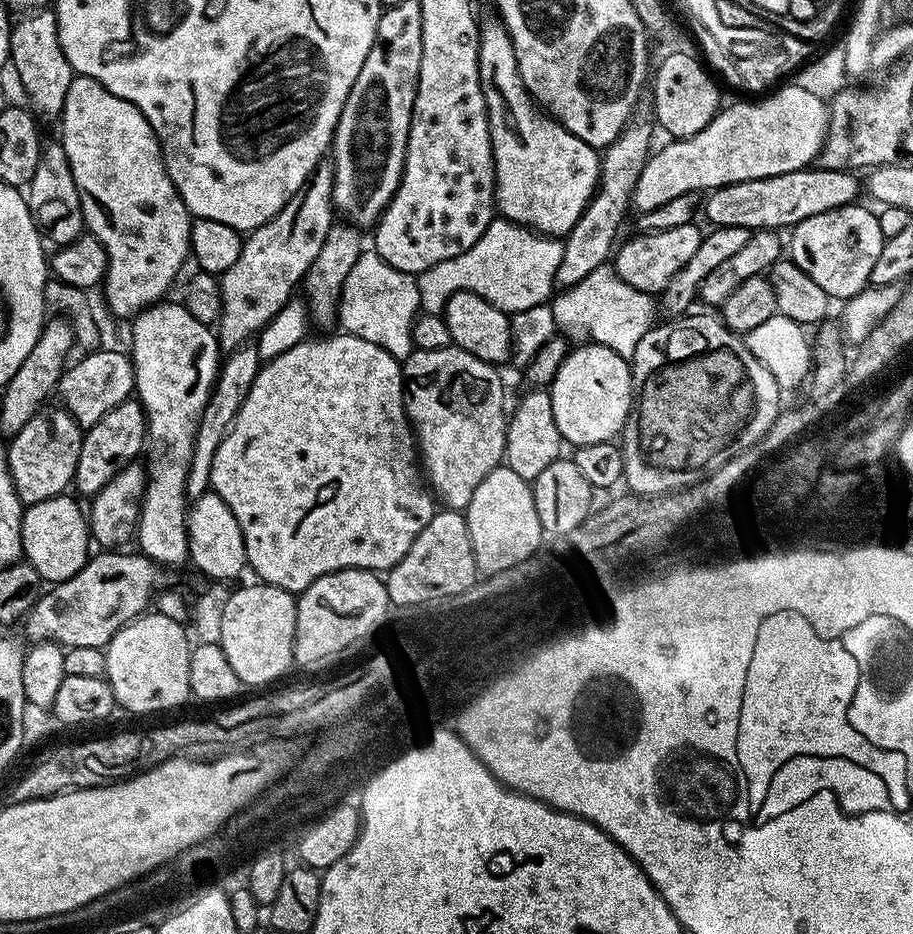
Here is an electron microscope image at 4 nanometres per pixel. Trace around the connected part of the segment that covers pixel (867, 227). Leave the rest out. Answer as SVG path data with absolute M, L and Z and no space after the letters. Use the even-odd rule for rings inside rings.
M853 202L826 210L826 214L814 214L814 218L806 218L798 222L791 229L792 241L787 241L786 248L790 253L790 259L798 265L814 282L822 286L826 294L837 301L843 302L850 299L854 294L858 294L863 288L869 287L872 271L878 262L878 254L882 254L882 246L885 239L882 234L880 217L875 211L871 212L868 208L863 208L860 202Z

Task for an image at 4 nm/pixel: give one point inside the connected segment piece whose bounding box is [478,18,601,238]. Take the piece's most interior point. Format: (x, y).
(545, 177)

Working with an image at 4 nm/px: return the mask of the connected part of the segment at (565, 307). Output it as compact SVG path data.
M611 263L603 264L588 274L582 282L578 282L572 288L566 288L559 291L551 301L556 327L563 335L584 336L580 338L591 338L595 343L602 344L614 354L631 358L634 350L637 349L638 342L642 340L645 334L652 327L654 319L654 302L653 295L638 290L630 286L625 280L621 279L615 267Z

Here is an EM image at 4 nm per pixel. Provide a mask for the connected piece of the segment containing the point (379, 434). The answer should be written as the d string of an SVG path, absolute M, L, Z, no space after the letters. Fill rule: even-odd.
M324 334L321 340L305 338L298 346L286 350L286 354L278 354L278 358L267 361L261 367L254 378L254 386L250 386L250 394L246 394L246 402L242 402L242 410L238 410L232 427L218 446L218 454L214 454L212 467L211 491L217 492L222 502L230 506L234 518L238 518L247 567L253 568L263 583L273 584L293 594L304 592L318 578L343 568L367 568L377 574L387 573L389 568L402 562L406 550L410 550L414 544L414 538L422 534L424 527L438 511L437 501L422 475L416 438L404 409L404 373L401 361L362 337L349 334L328 335L332 334Z

